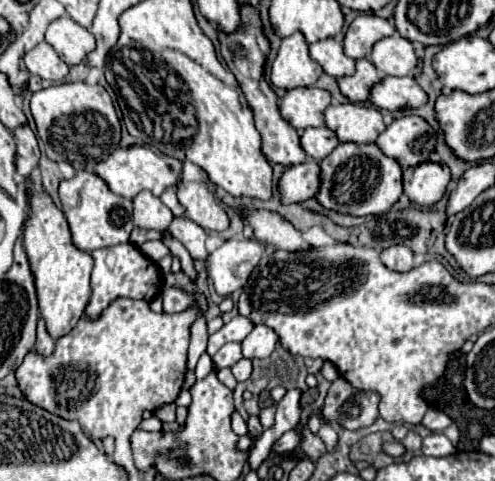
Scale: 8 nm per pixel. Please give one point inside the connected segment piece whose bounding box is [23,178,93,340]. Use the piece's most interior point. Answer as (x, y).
(61, 272)

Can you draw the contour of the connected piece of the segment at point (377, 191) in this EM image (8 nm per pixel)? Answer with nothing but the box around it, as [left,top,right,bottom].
[317,144,403,216]

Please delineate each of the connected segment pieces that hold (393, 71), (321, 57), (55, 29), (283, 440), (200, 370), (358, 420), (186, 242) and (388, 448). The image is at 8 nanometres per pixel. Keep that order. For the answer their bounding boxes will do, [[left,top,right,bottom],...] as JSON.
[[371,34,417,76],[309,38,355,78],[45,16,95,64],[271,430,301,454],[195,352,211,380],[323,378,379,430],[169,218,207,260],[381,440,405,458]]

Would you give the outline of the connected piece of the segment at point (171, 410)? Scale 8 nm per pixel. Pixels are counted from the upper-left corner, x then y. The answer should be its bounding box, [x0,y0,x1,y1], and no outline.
[154,402,176,423]

